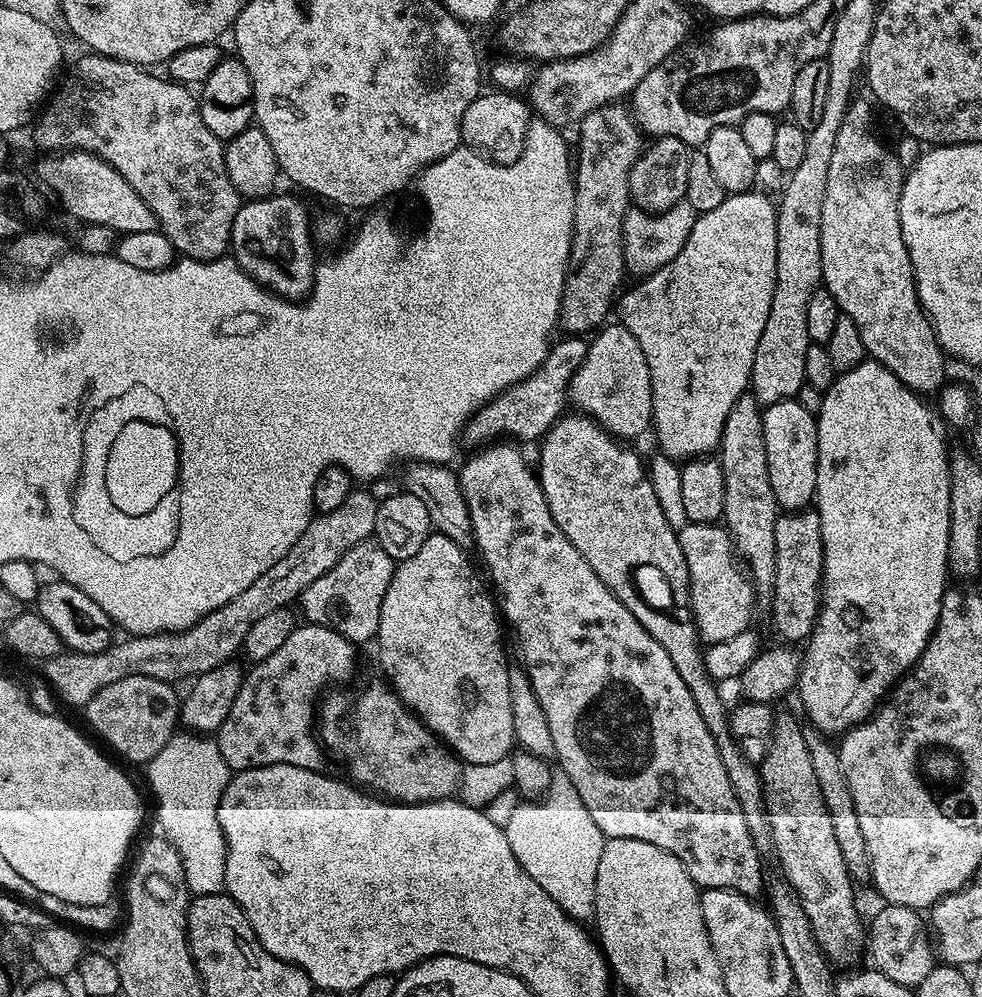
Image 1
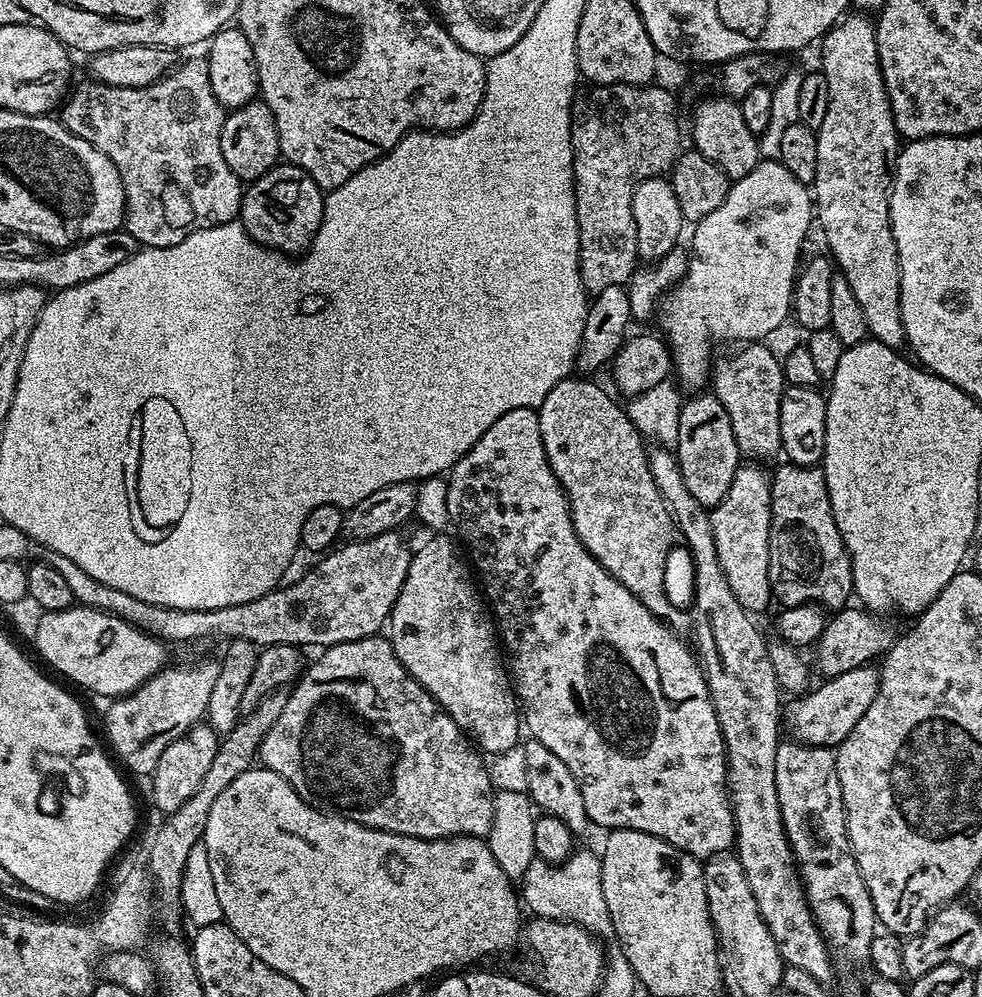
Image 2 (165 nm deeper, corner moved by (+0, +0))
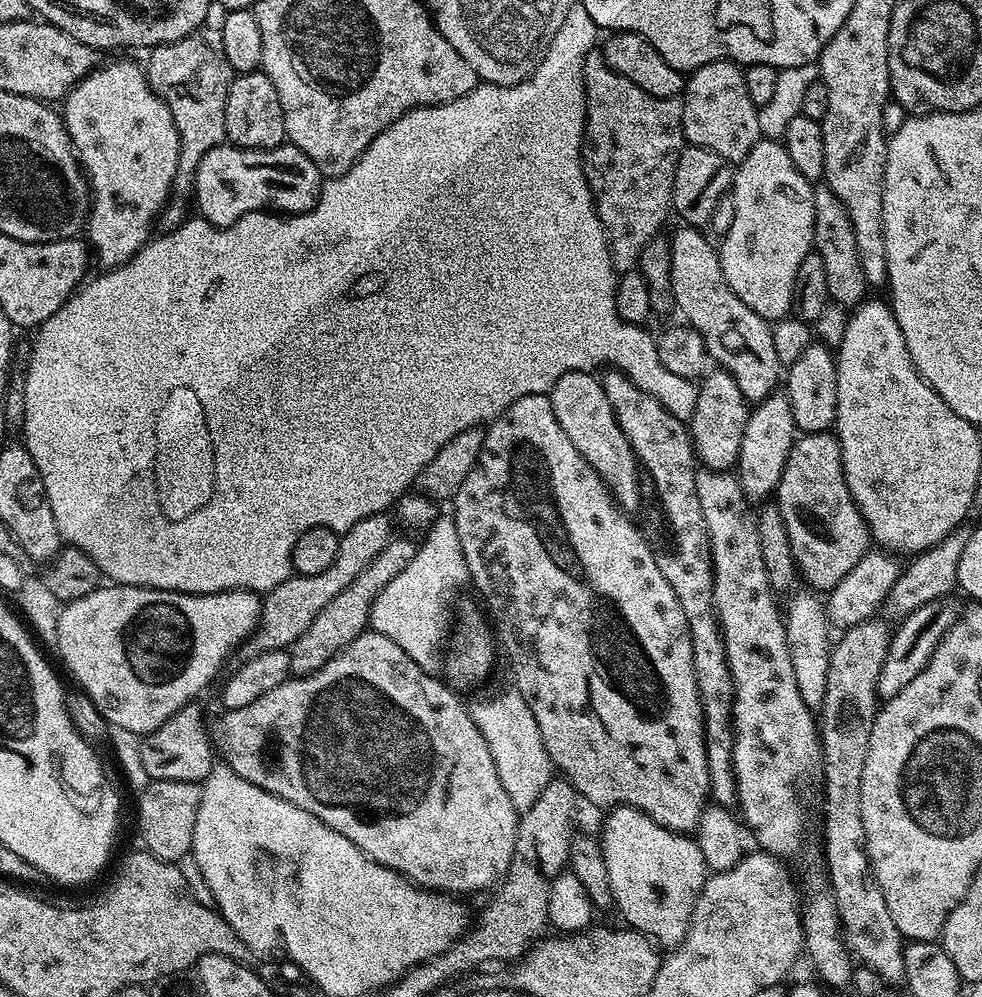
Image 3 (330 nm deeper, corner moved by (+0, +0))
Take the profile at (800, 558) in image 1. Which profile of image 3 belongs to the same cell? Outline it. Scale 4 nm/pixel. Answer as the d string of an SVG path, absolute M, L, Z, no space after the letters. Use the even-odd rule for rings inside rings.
M831 431L803 433L793 444L774 493L799 575L813 590L831 590L870 551L868 524L846 486L840 440Z

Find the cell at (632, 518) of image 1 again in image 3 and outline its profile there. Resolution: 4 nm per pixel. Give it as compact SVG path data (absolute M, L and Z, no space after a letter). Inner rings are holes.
M590 372L562 374L562 378L554 382L550 399L554 406L554 418L558 418L558 426L566 430L566 438L574 442L578 454L582 454L582 458L586 458L586 462L590 462L592 469L603 478L616 503L625 512L635 513L640 504L642 469L626 434L622 434L618 426L610 398L606 398L606 390L602 390L599 379Z

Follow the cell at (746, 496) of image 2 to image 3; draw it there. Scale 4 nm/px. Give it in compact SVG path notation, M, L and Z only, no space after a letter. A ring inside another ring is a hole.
M783 391L773 392L749 411L738 461L740 485L748 495L749 501L764 502L775 493L790 450L797 439L798 429L794 422L794 414L790 410L788 397Z

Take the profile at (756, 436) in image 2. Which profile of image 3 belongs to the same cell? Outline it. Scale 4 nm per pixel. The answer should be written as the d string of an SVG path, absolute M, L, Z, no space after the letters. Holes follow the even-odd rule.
M680 226L673 236L670 236L670 286L676 303L675 311L681 312L688 327L702 334L704 345L709 357L724 371L730 373L734 382L738 382L738 390L750 402L759 402L777 391L782 380L782 366L778 362L778 353L774 350L772 324L763 320L734 290L730 290L730 282L726 282L726 274L722 274L722 262L715 243L711 244L696 226Z

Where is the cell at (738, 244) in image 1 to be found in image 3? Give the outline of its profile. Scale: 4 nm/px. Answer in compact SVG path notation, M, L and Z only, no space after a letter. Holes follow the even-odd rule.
M762 138L750 150L750 154L746 154L746 158L735 165L732 187L730 189L730 200L732 196L732 225L729 226L728 233L724 236L724 241L719 241L718 244L720 261L722 262L722 274L726 274L726 282L730 282L730 290L734 290L734 294L738 294L738 298L742 298L742 302L746 302L746 306L750 306L750 310L754 310L754 314L758 314L763 320L775 322L785 319L791 313L794 278L798 278L798 266L802 266L802 258L806 258L809 252L813 251L814 202L812 201L812 190L813 185L809 180L802 178L802 174L798 174L798 170L794 170L794 162L790 162L790 154L786 154L786 150L780 140Z

